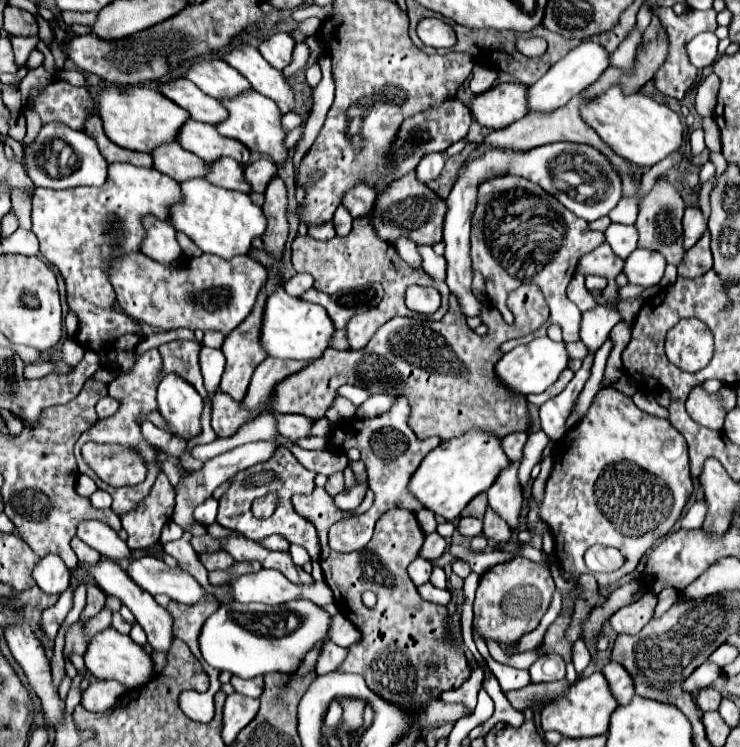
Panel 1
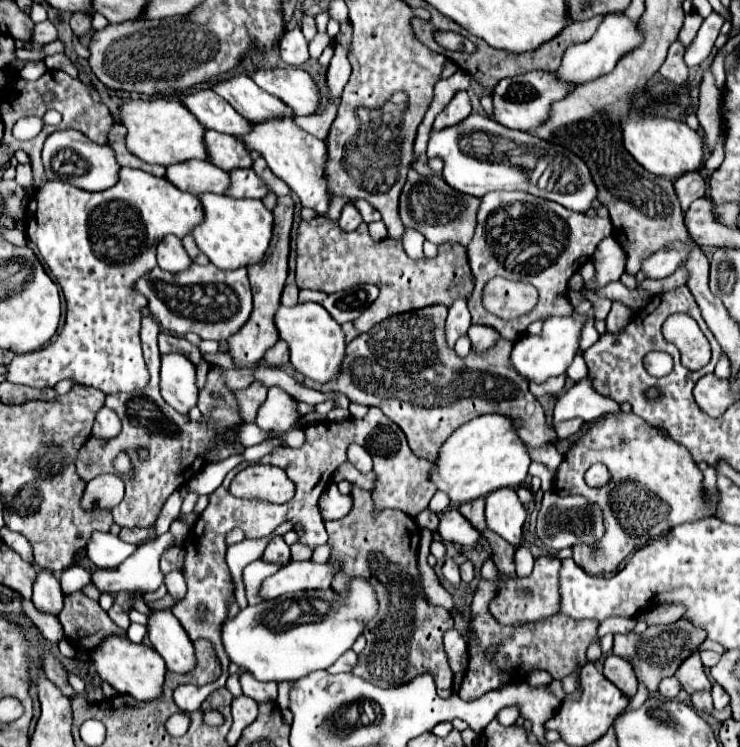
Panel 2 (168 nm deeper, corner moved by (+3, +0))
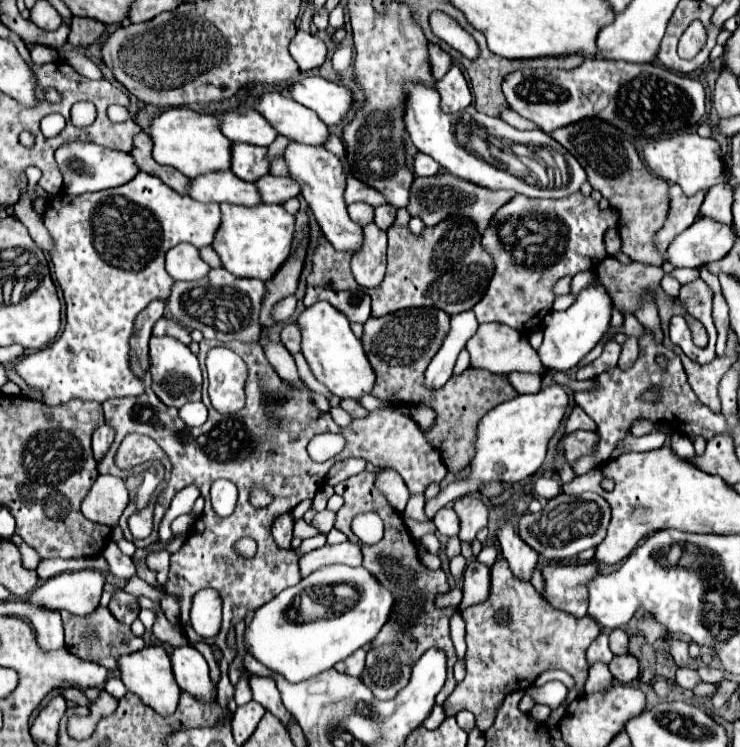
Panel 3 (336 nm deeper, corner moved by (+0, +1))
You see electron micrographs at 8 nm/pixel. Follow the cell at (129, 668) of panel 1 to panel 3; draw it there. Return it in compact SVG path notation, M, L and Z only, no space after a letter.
M146 646L134 654L122 656L118 660L118 672L120 678L124 682L124 686L140 696L144 700L146 706L150 706L152 710L156 710L160 716L170 716L176 712L178 700L180 700L180 688L172 676L172 664L170 664L170 656L162 646Z

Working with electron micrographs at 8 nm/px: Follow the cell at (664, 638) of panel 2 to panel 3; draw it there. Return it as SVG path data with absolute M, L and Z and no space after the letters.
M620 628L610 632L610 650L614 654L628 654L628 634Z

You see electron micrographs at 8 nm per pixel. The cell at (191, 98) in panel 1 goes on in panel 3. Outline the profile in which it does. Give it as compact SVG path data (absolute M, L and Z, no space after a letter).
M236 108L216 114L222 122L222 134L232 142L244 142L254 146L268 146L276 140L278 132L260 116L260 112L250 108Z

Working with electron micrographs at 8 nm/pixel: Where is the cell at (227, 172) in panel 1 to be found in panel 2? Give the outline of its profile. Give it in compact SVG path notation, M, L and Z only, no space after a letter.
M233 169L229 171L231 183L225 195L231 197L251 197L251 199L261 199L269 193L265 183L253 173L253 169Z

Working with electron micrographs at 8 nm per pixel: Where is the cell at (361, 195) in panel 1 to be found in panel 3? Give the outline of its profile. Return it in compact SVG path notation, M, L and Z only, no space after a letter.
M390 204L378 206L378 208L374 210L374 222L376 222L376 226L378 226L380 230L388 230L388 228L394 224L394 220L396 220L396 210L398 210L398 208L392 208Z

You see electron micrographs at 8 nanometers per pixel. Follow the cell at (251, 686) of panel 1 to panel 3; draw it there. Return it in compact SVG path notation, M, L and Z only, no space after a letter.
M252 676L250 680L250 688L254 694L254 700L258 704L262 704L270 714L274 714L286 728L292 720L292 714L284 708L282 700L280 700L280 692L276 688L276 682L272 678L260 678L260 676Z

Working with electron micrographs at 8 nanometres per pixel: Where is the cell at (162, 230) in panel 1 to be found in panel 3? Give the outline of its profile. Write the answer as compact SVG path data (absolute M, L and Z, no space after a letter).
M178 244L166 254L166 270L174 280L202 280L210 266L200 258L196 246Z

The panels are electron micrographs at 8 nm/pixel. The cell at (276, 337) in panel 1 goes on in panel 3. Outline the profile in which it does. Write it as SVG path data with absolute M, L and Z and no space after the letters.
M318 302L306 308L298 320L302 330L302 354L312 368L312 374L338 398L362 398L372 392L376 374L368 364L362 342L354 336L350 322L340 310L328 302Z

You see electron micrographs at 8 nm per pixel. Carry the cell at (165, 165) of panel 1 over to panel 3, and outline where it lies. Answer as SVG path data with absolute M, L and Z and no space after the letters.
M230 170L226 172L214 172L204 174L190 180L188 194L198 202L228 202L228 204L240 204L240 206L256 206L262 204L260 194L256 192L256 186L240 180Z

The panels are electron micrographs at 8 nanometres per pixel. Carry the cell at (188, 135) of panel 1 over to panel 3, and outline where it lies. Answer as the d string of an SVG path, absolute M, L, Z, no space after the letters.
M234 144L232 146L232 172L246 180L256 182L260 176L268 174L268 148L252 144Z

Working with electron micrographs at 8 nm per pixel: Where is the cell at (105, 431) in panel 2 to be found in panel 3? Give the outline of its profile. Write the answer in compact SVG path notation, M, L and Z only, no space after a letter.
M108 424L96 428L96 432L92 434L92 450L94 450L96 462L102 460L104 452L108 452L108 446L112 444L112 440L114 440L114 430Z

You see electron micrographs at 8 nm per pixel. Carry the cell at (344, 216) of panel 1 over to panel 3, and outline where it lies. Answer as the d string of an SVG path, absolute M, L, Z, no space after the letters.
M354 202L348 206L348 214L354 222L358 222L360 226L366 226L374 220L374 208L366 202Z

